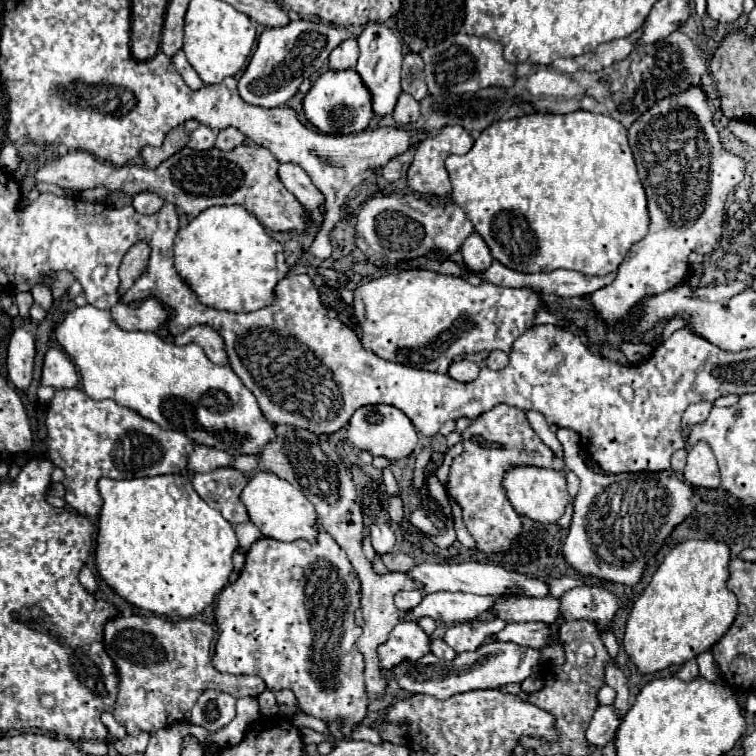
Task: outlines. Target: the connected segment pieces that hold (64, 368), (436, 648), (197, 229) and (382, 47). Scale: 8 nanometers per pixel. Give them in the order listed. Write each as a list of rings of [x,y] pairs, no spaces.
[[[50,348],[44,358],[42,368],[42,386],[54,386],[54,388],[74,388],[78,382],[76,366],[70,362],[70,358],[60,348]]]
[[[442,638],[432,640],[432,642],[430,642],[430,648],[432,648],[432,652],[434,652],[440,660],[450,660],[450,658],[454,658],[454,654],[456,654]]]
[[[212,206],[180,228],[174,266],[206,306],[254,312],[274,302],[274,286],[288,274],[284,248],[244,206]]]
[[[368,24],[362,34],[358,36],[360,44],[360,58],[356,64],[356,72],[366,82],[368,90],[372,92],[372,106],[378,116],[390,114],[396,106],[400,96],[400,70],[402,70],[402,42],[400,38],[384,24]]]

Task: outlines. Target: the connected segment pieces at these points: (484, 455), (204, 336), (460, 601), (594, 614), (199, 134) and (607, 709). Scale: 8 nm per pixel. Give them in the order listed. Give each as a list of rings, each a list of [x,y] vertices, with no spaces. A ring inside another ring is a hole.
[[[506,404],[494,406],[471,423],[462,432],[462,444],[464,452],[452,460],[444,490],[462,508],[462,520],[482,552],[508,552],[516,538],[522,536],[522,518],[506,498],[506,490],[502,486],[504,474],[516,466],[564,470],[564,460],[534,434],[524,410]]]
[[[206,324],[192,326],[192,328],[188,328],[184,334],[176,336],[174,342],[176,342],[176,344],[196,342],[198,346],[202,346],[202,350],[206,352],[206,356],[208,356],[214,364],[228,366],[228,356],[226,356],[224,340],[222,340],[222,336],[220,336],[212,326],[206,326]]]
[[[436,592],[426,594],[418,606],[408,610],[402,620],[420,620],[430,616],[434,620],[442,620],[446,624],[452,622],[468,622],[478,618],[482,612],[490,608],[494,598],[476,596],[476,594],[462,594],[462,592]]]
[[[576,586],[568,590],[562,598],[562,622],[564,620],[588,620],[602,622],[606,634],[602,634],[604,646],[612,658],[618,654],[618,642],[612,632],[612,618],[618,610],[618,596],[600,586]]]
[[[198,126],[192,134],[190,134],[190,142],[188,146],[192,150],[210,150],[214,148],[214,140],[216,140],[216,132],[208,126]]]
[[[614,704],[598,706],[586,730],[588,742],[592,746],[606,746],[614,738],[620,722],[622,722],[622,716]]]

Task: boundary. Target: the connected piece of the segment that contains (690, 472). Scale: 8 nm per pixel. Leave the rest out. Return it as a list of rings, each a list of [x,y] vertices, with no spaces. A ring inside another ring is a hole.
[[[700,440],[688,452],[688,464],[684,468],[686,482],[702,488],[718,488],[720,486],[720,472],[716,464],[716,456],[708,442]]]

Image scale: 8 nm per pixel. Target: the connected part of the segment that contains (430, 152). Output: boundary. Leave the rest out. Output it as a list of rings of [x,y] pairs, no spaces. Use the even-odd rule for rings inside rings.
[[[446,126],[440,134],[436,136],[428,136],[426,140],[420,142],[420,146],[416,148],[416,154],[414,154],[414,162],[410,164],[408,168],[408,186],[426,196],[438,196],[438,198],[446,198],[450,196],[452,192],[452,186],[450,186],[450,180],[448,180],[448,172],[445,168],[445,160],[450,154],[466,154],[470,148],[472,148],[474,140],[472,136],[462,128],[462,126]]]

